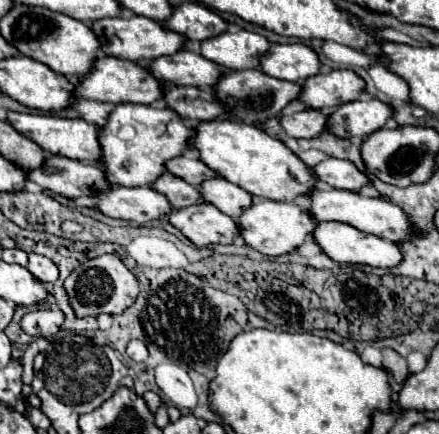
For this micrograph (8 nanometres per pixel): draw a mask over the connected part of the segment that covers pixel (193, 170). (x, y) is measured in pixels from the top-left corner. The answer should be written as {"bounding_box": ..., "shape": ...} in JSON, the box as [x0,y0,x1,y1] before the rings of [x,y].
{"bounding_box":[166,150,216,186],"shape":[[[188,150],[172,160],[166,162],[166,172],[170,172],[176,178],[182,178],[184,182],[198,186],[202,180],[216,176],[216,172],[212,172],[210,168],[204,168],[204,164],[200,164],[198,153],[195,150]]]}

